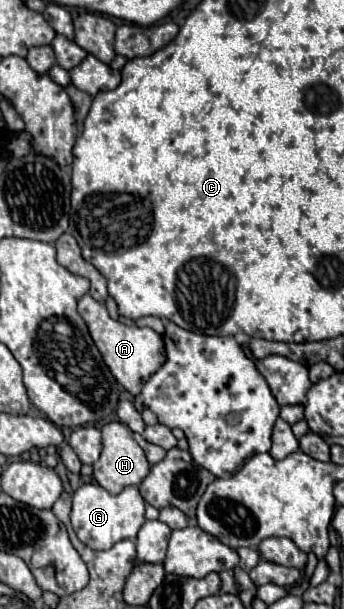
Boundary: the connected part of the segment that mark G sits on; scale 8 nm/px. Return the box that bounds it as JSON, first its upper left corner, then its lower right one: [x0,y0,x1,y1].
[71,484,145,550]

